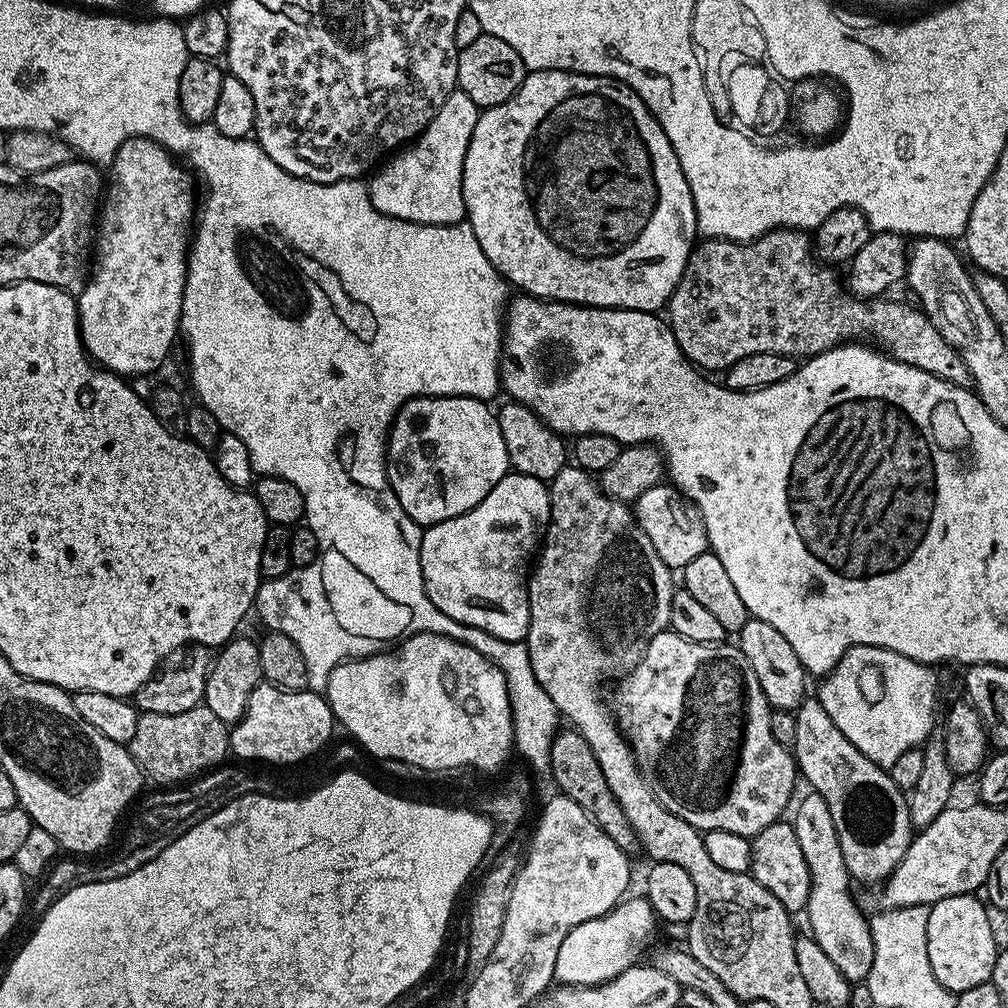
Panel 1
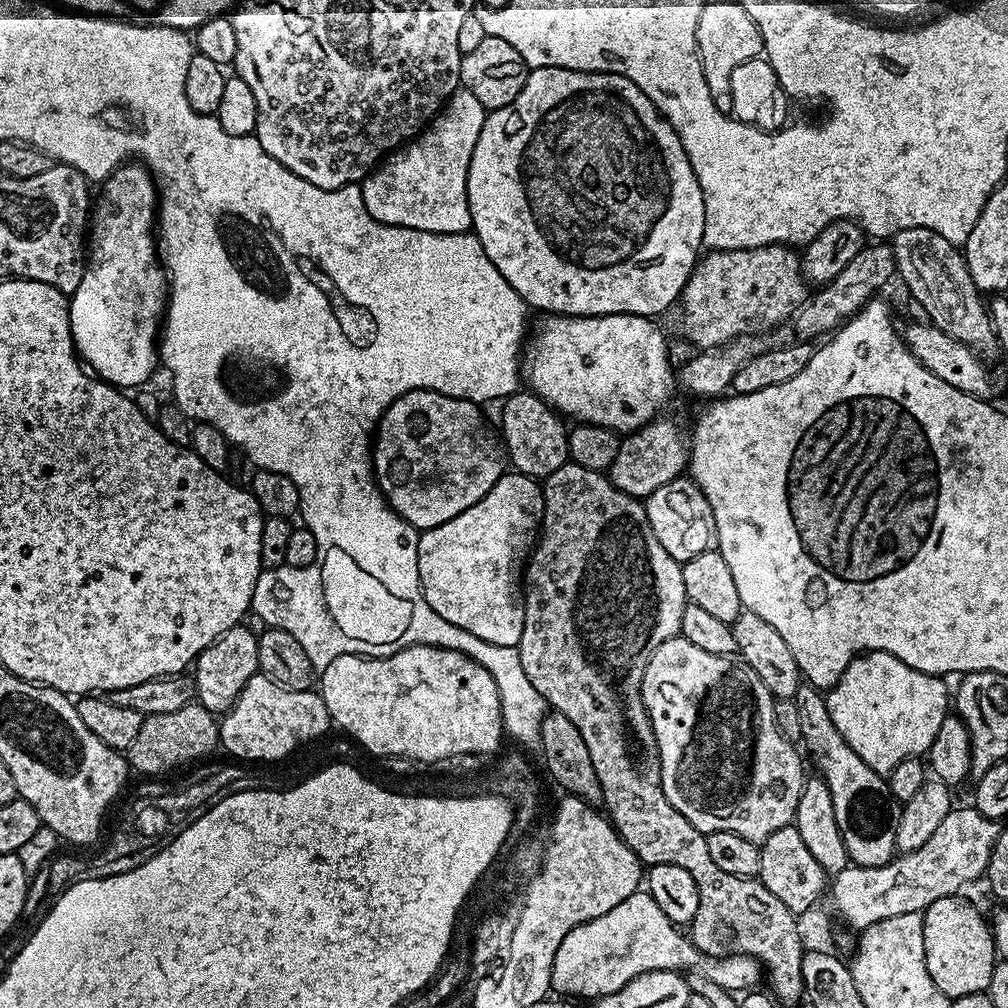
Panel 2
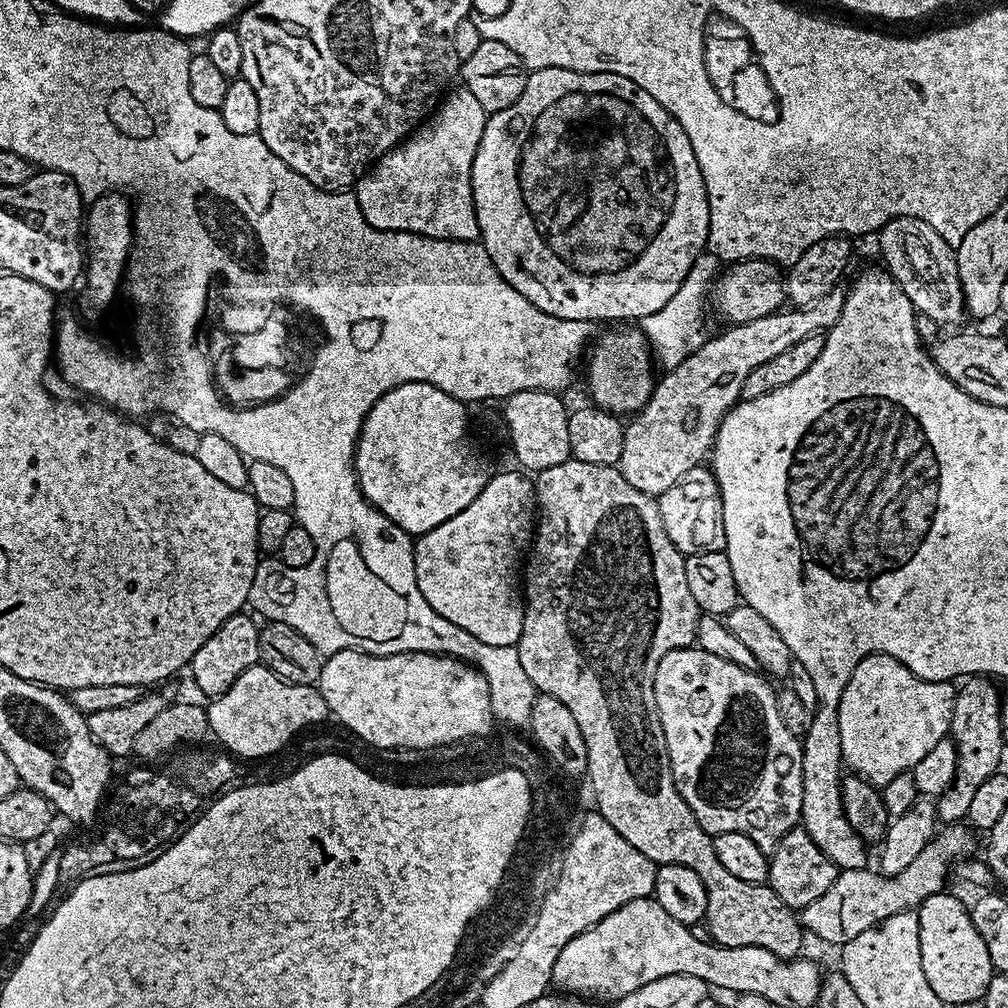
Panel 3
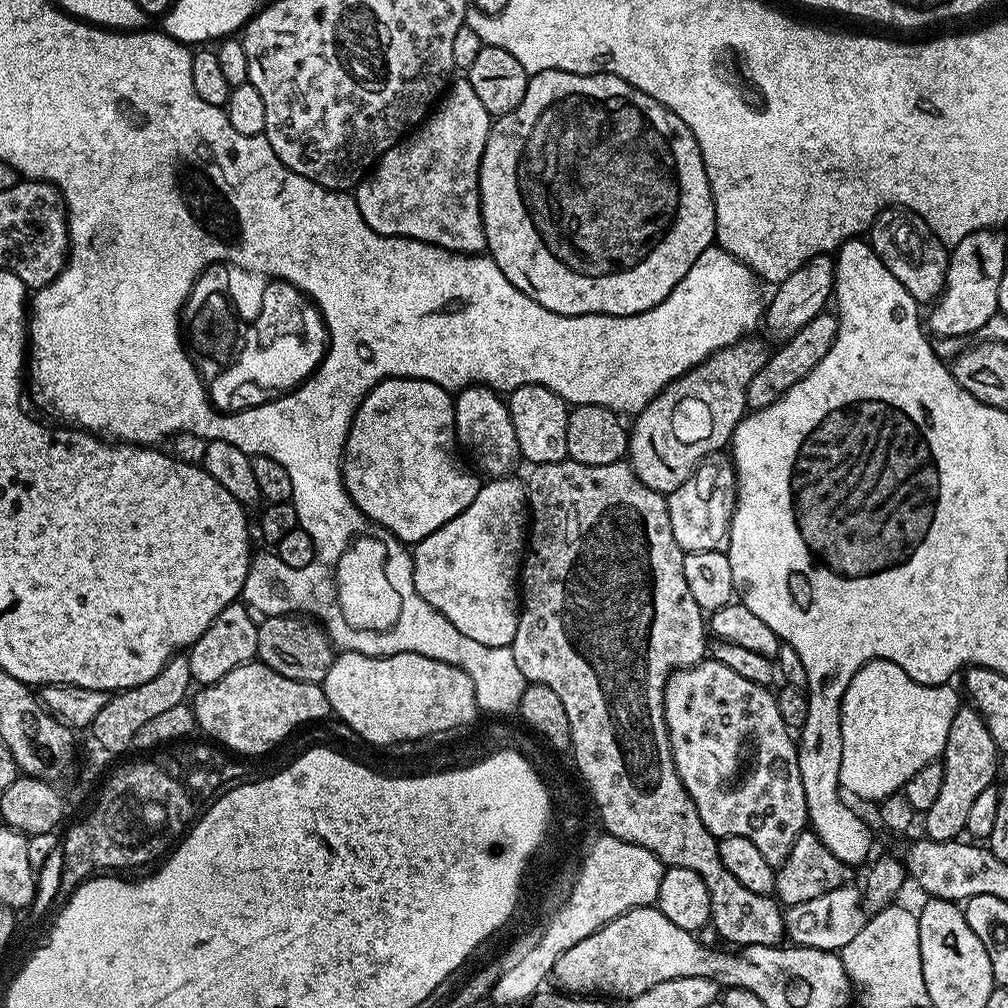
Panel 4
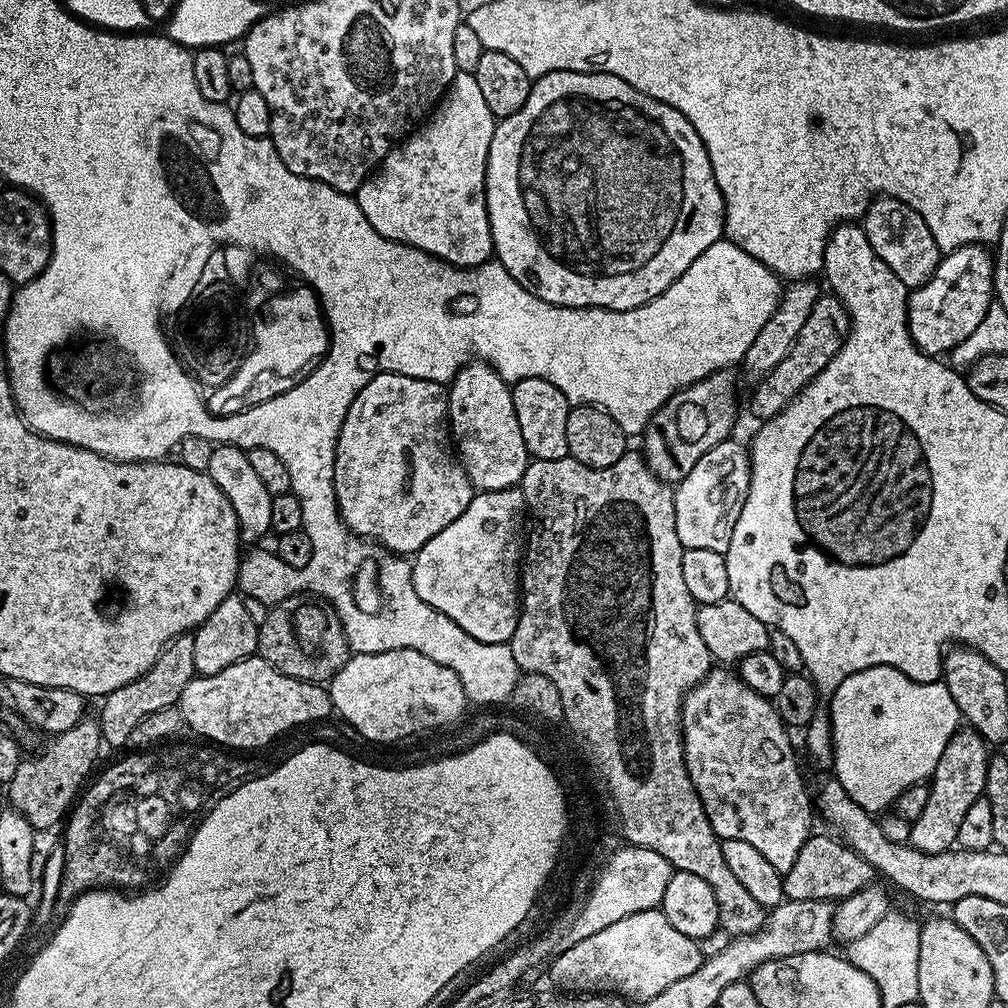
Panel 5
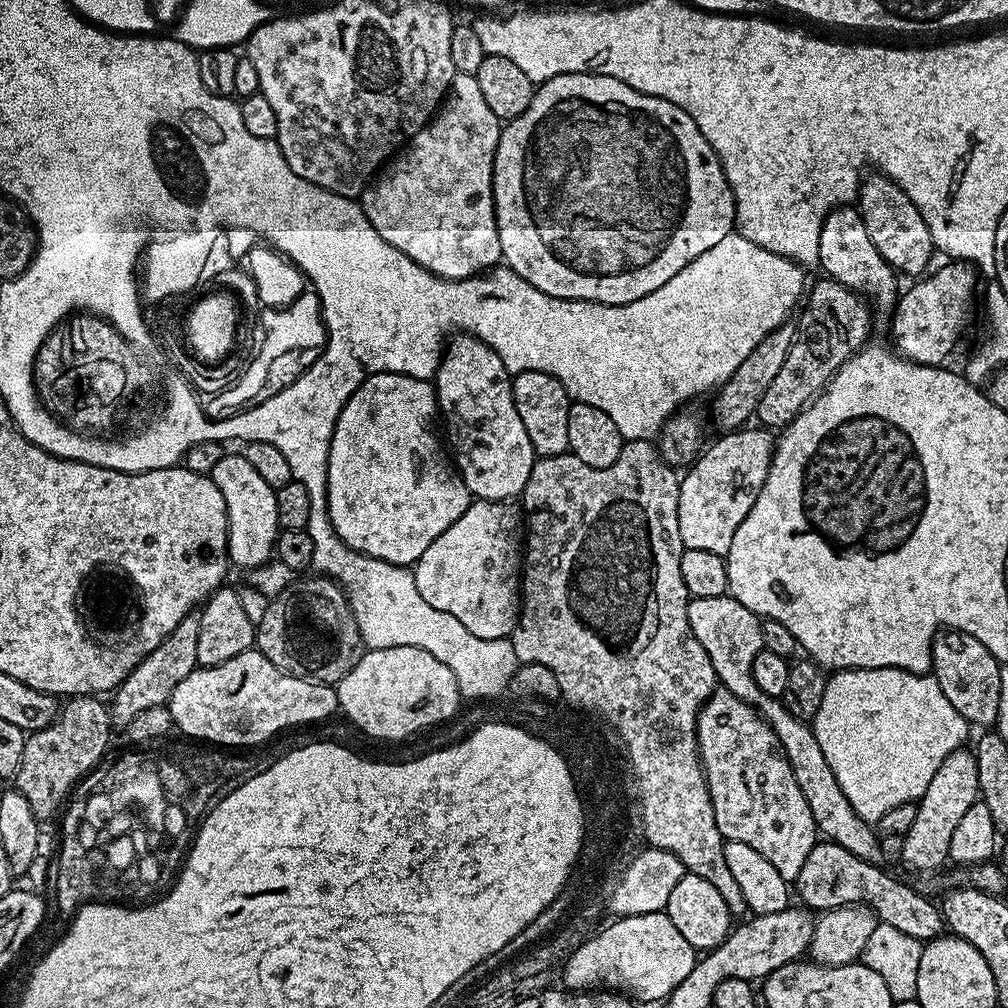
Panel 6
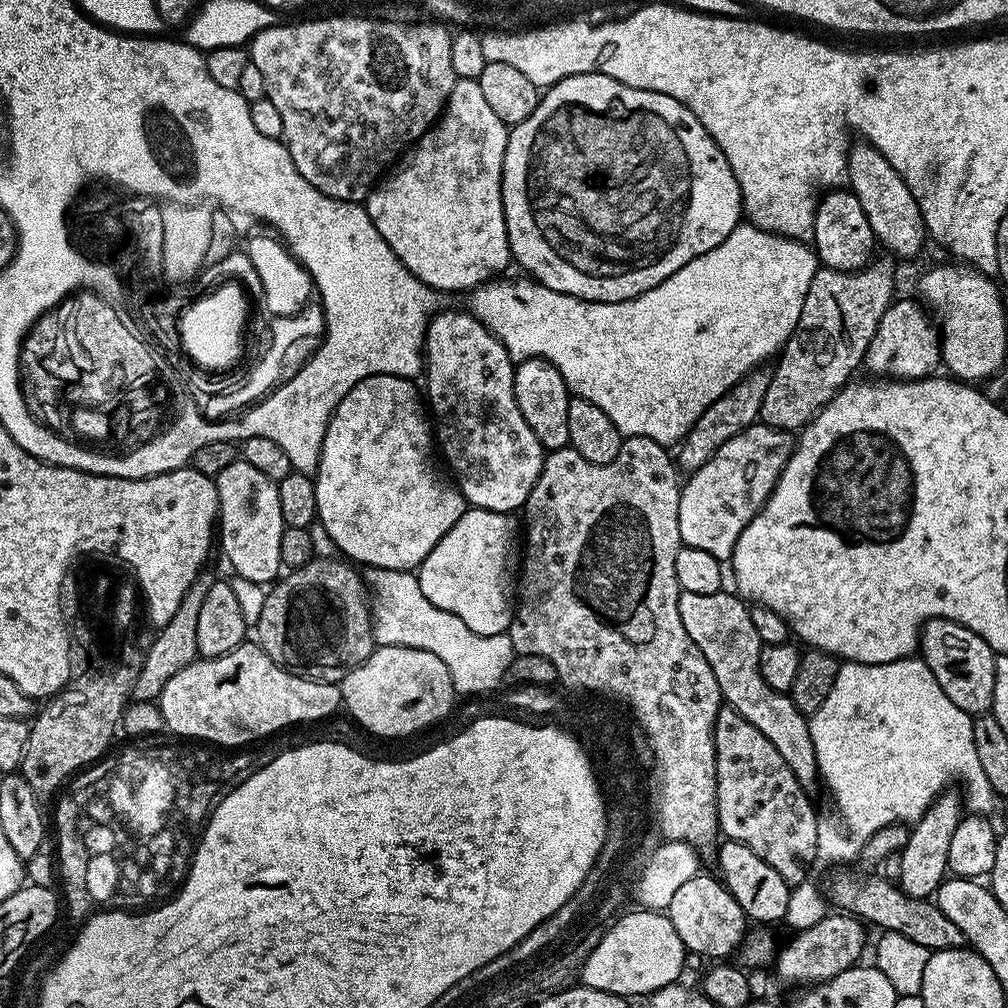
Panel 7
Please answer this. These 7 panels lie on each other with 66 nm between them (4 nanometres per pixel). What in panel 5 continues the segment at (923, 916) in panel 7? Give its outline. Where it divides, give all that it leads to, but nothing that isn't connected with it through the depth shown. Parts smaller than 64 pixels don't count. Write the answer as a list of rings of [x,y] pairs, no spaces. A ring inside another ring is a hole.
[[[827,835],[809,836],[802,850],[798,850],[798,858],[795,859],[794,866],[790,866],[790,870],[783,873],[784,895],[787,899],[839,902],[873,883],[874,873],[870,865],[835,835]]]

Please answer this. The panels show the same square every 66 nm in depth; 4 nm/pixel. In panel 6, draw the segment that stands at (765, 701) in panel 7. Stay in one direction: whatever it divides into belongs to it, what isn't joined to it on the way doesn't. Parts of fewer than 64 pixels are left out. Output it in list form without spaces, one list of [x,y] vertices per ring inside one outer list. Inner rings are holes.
[[[725,594],[714,598],[692,598],[688,601],[688,621],[690,630],[698,642],[702,642],[702,650],[710,654],[710,662],[714,666],[719,683],[724,686],[736,686],[736,683],[748,684],[754,658],[764,647],[761,617],[754,615],[742,602],[738,602]],[[811,730],[804,732],[777,731],[776,737],[790,762],[790,770],[794,770],[794,782],[798,782],[798,790],[806,797],[806,806],[810,806],[810,814],[814,814],[817,833],[825,841],[850,850],[858,858],[871,864],[880,864],[882,850],[878,843],[878,832],[869,821],[862,819],[850,806],[850,798],[842,794],[842,786],[838,786],[838,778],[834,778],[834,770],[830,770],[830,762],[826,762],[826,754],[822,754],[822,746],[818,746],[818,738]]]

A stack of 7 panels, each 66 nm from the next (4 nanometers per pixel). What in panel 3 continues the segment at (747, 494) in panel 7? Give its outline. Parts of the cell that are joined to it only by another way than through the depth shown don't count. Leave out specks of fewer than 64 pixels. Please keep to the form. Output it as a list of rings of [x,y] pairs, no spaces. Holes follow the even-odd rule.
[[[707,467],[696,468],[689,476],[683,476],[670,490],[663,492],[656,500],[662,516],[662,526],[670,534],[670,542],[685,557],[695,552],[724,551],[724,523],[722,522],[722,502],[718,481],[712,477]]]

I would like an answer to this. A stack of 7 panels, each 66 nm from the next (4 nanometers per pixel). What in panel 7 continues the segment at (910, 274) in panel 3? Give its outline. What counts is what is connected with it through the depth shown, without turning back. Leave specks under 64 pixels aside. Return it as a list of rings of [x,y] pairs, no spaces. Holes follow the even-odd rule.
[[[867,142],[853,143],[848,150],[847,187],[862,202],[862,210],[866,214],[866,222],[870,222],[873,237],[884,248],[889,248],[896,256],[916,256],[924,248],[926,229],[924,216],[920,213],[914,194],[906,186],[906,182],[882,158],[882,154],[873,144]]]

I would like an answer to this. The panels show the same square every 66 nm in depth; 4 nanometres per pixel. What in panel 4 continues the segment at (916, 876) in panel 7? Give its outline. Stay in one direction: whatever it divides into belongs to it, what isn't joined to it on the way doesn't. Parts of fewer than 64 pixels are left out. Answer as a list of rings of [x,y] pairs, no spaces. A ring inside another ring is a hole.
[[[961,706],[950,722],[950,734],[946,734],[946,746],[942,763],[942,790],[938,790],[938,799],[930,810],[922,813],[924,820],[923,835],[930,840],[955,840],[964,832],[966,818],[970,815],[972,804],[982,790],[993,787],[992,779],[996,776],[996,756],[998,749],[986,722],[971,706]]]

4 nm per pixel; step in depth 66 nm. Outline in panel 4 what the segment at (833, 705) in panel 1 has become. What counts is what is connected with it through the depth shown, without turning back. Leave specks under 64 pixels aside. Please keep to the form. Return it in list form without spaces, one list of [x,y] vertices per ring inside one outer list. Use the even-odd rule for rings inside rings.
[[[872,660],[863,664],[858,674],[846,686],[840,717],[842,718],[842,770],[840,787],[845,793],[853,792],[864,800],[881,802],[890,795],[899,793],[904,783],[922,766],[939,761],[944,754],[946,734],[950,734],[950,722],[962,706],[962,696],[952,689],[951,683],[919,684],[898,666],[889,660]]]

